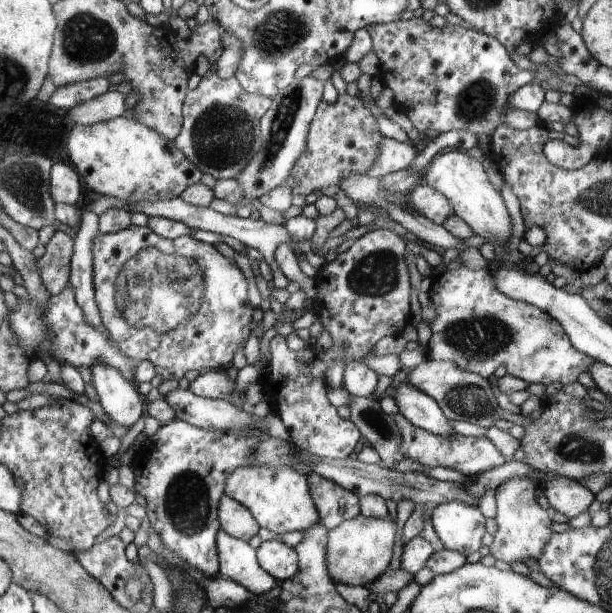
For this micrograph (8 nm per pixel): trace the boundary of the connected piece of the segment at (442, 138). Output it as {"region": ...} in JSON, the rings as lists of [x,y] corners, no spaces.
{"region":[[[453,129],[434,138],[434,140],[418,154],[413,166],[408,166],[408,170],[410,170],[410,172],[420,172],[423,168],[426,168],[432,161],[432,158],[442,150],[470,150],[476,146],[478,146],[478,136],[476,136],[474,132]]]}

